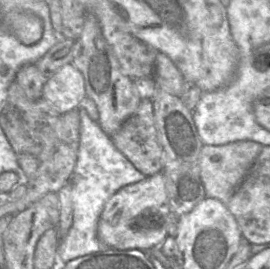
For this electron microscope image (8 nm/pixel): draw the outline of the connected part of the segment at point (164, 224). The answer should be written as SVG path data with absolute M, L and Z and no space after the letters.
M162 173L126 185L105 203L97 226L98 239L111 249L150 250L161 245L168 236L175 236L176 216L172 214Z

